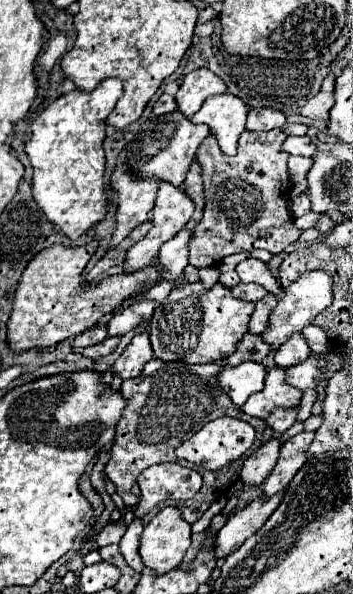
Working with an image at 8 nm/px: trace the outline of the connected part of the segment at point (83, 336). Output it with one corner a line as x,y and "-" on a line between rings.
99,324
99,326
89,328
89,330
81,332
79,336
75,336
75,340
73,340
73,350
79,352
81,348
99,344
99,342
103,342
105,338
107,338
107,326
105,326
105,324

